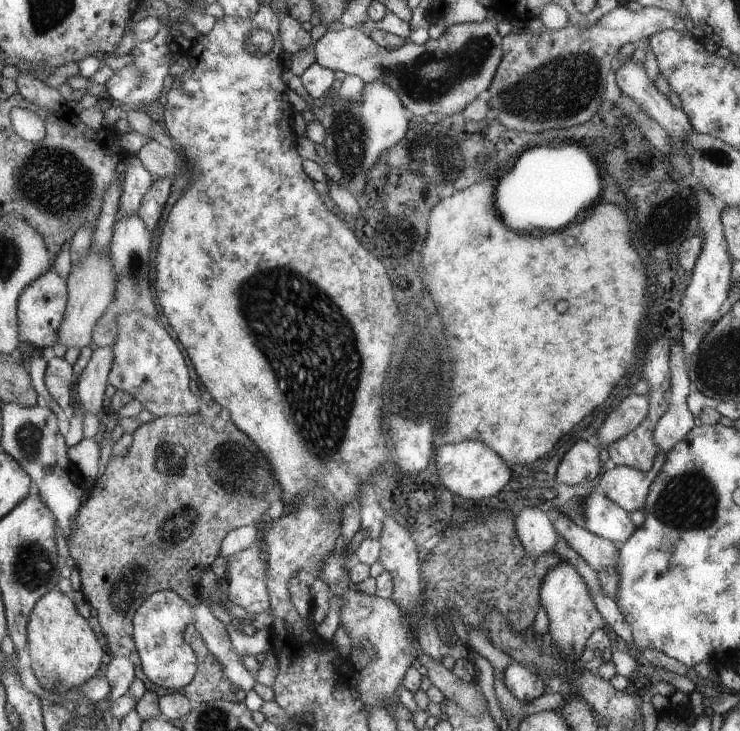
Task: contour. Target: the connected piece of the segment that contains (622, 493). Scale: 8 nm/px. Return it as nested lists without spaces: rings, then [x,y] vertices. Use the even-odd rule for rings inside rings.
[[[658,451],[652,468],[642,472],[630,466],[615,466],[610,464],[600,478],[599,492],[617,502],[629,513],[634,510],[643,510],[656,474],[666,461],[666,452]]]

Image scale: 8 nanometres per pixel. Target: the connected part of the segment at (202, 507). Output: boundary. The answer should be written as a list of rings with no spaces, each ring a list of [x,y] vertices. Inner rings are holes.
[[[222,410],[214,421],[207,420],[201,412],[157,417],[152,422],[137,425],[131,435],[128,454],[109,457],[106,470],[97,478],[88,500],[74,518],[74,532],[67,539],[69,556],[80,572],[81,591],[88,604],[96,610],[96,618],[106,634],[112,656],[128,656],[135,666],[135,676],[144,682],[147,690],[156,692],[159,697],[179,692],[193,704],[216,699],[230,701],[237,686],[224,678],[222,664],[206,648],[194,624],[188,625],[184,631],[184,638],[197,658],[192,682],[178,690],[168,690],[154,684],[141,667],[141,655],[132,638],[133,616],[146,598],[156,591],[171,590],[192,606],[200,604],[201,591],[196,590],[200,588],[198,580],[217,559],[222,558],[222,540],[235,528],[267,522],[270,504],[282,501],[280,484],[274,478],[273,468],[266,460],[265,453],[250,440],[250,436],[232,424],[228,410]]]

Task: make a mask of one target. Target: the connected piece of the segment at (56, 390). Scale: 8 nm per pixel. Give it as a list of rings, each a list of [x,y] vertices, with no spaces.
[[[53,357],[48,360],[44,384],[60,408],[70,412],[70,407],[72,407],[71,394],[75,384],[72,365],[65,358]]]

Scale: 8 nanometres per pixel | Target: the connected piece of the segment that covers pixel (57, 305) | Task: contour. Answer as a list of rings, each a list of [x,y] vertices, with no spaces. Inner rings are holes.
[[[51,269],[38,276],[33,283],[26,286],[18,299],[18,324],[21,325],[22,336],[36,348],[44,350],[48,346],[58,343],[62,321],[65,319],[65,312],[69,308],[69,281],[66,276],[58,275],[58,272]]]

